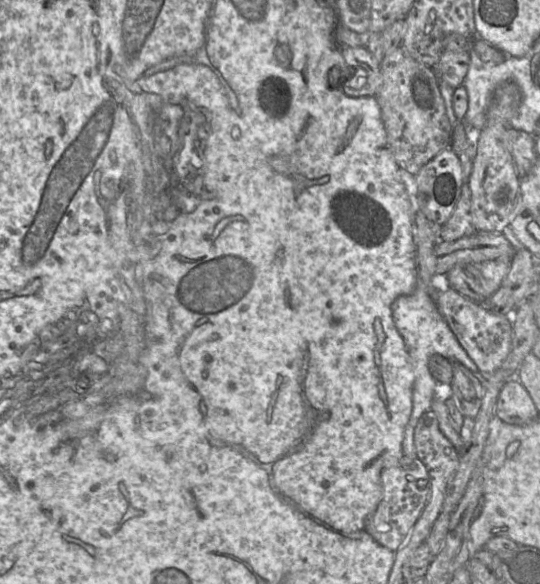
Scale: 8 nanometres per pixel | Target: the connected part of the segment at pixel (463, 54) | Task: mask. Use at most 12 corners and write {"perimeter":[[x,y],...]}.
{"perimeter":[[443,50],[432,67],[439,83],[462,85],[468,52]]}

